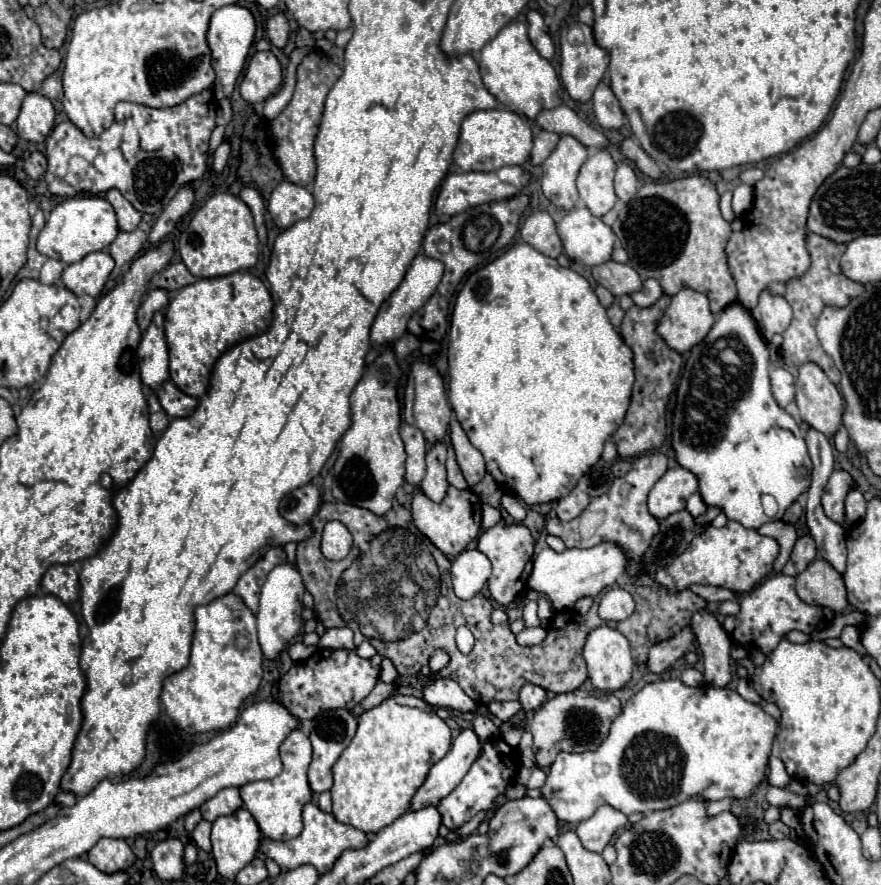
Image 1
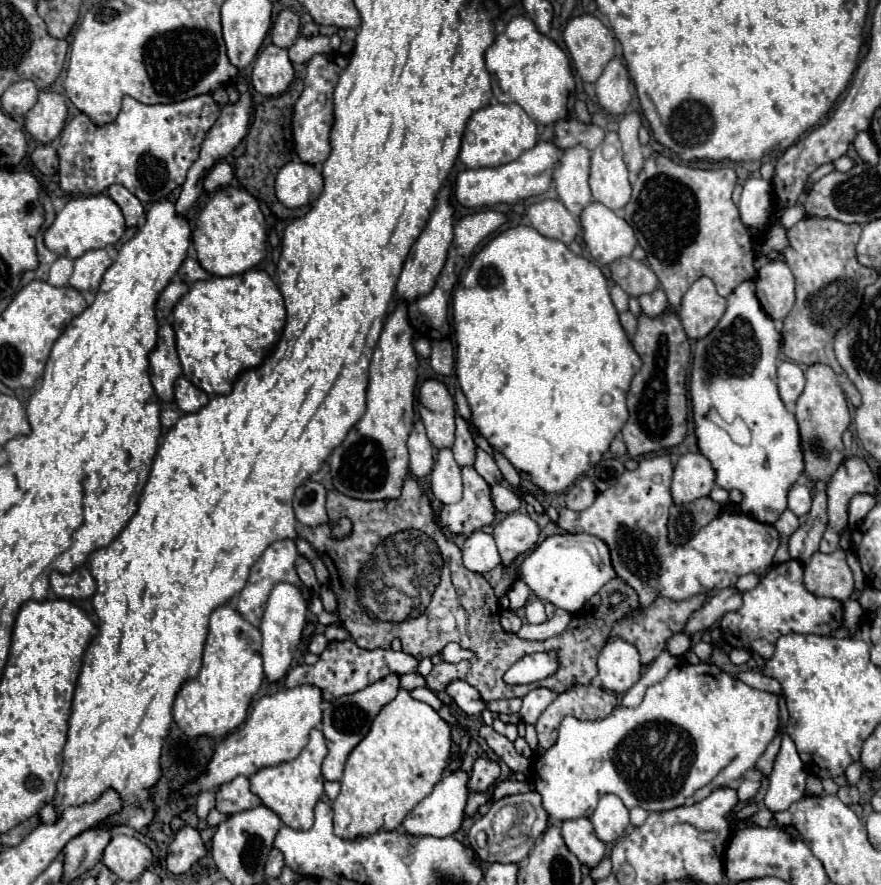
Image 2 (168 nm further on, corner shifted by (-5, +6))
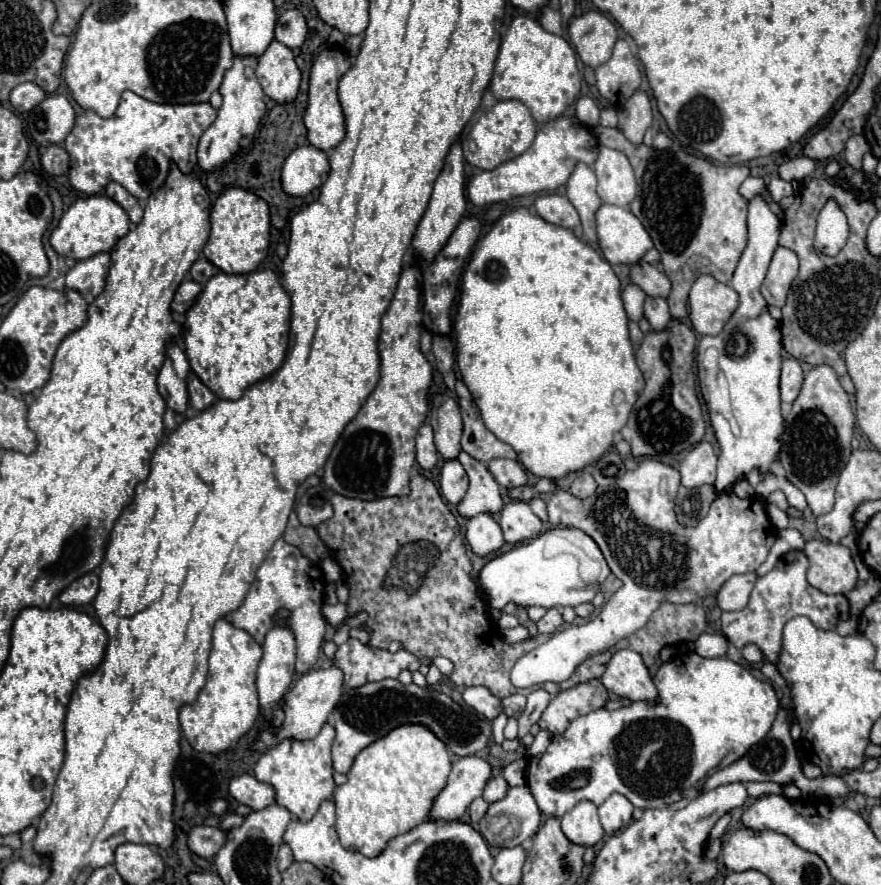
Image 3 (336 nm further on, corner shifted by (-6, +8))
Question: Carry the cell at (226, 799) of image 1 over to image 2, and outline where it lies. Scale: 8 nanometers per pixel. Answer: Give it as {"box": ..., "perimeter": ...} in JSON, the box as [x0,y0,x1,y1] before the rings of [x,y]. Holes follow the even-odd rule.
{"box":[217,776,261,814],"perimeter":[[[237,776],[231,782],[225,782],[217,790],[217,810],[223,814],[237,814],[243,810],[257,808],[261,804],[261,798],[257,798],[249,790],[249,778]]]}

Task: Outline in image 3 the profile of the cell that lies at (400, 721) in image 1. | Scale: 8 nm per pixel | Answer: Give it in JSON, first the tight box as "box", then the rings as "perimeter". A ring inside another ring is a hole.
{"box":[334,724,450,856],"perimeter":[[[402,724],[390,730],[384,738],[368,744],[354,760],[348,782],[334,790],[336,804],[336,832],[344,848],[362,852],[364,856],[376,856],[382,852],[382,844],[396,836],[398,832],[408,832],[414,824],[426,820],[434,796],[446,786],[450,774],[450,756],[446,744],[426,726],[426,724]]]}

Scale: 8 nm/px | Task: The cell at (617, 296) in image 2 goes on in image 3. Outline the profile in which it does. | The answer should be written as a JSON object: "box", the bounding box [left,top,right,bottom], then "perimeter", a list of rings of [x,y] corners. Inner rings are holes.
{"box":[622,284,646,322],"perimeter":[[[628,284],[624,290],[622,290],[622,302],[624,302],[624,308],[626,308],[626,314],[630,320],[638,322],[642,318],[642,304],[644,304],[644,298],[646,294],[634,286],[634,284]]]}

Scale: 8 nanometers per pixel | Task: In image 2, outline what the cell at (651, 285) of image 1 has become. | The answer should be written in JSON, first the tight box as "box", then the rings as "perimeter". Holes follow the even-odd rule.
{"box":[639,288,667,318],"perimeter":[[[657,288],[651,294],[639,296],[639,304],[643,314],[649,314],[649,318],[659,318],[667,310],[667,296],[661,288]]]}

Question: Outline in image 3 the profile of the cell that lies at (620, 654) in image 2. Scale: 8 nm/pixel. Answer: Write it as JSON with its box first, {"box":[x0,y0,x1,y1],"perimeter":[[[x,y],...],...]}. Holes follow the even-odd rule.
{"box":[600,648,658,702],"perimeter":[[[624,648],[618,650],[610,662],[606,664],[606,672],[602,674],[600,682],[606,686],[608,692],[616,696],[626,696],[632,702],[636,700],[656,700],[658,690],[648,674],[638,652]]]}

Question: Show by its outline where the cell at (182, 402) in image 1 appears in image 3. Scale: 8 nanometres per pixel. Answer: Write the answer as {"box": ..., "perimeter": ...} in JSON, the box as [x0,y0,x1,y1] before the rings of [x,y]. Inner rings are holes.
{"box":[188,372,216,410],"perimeter":[[[190,372],[188,376],[188,396],[194,410],[204,410],[216,402],[216,396],[198,380],[198,376],[194,376],[194,372]]]}

